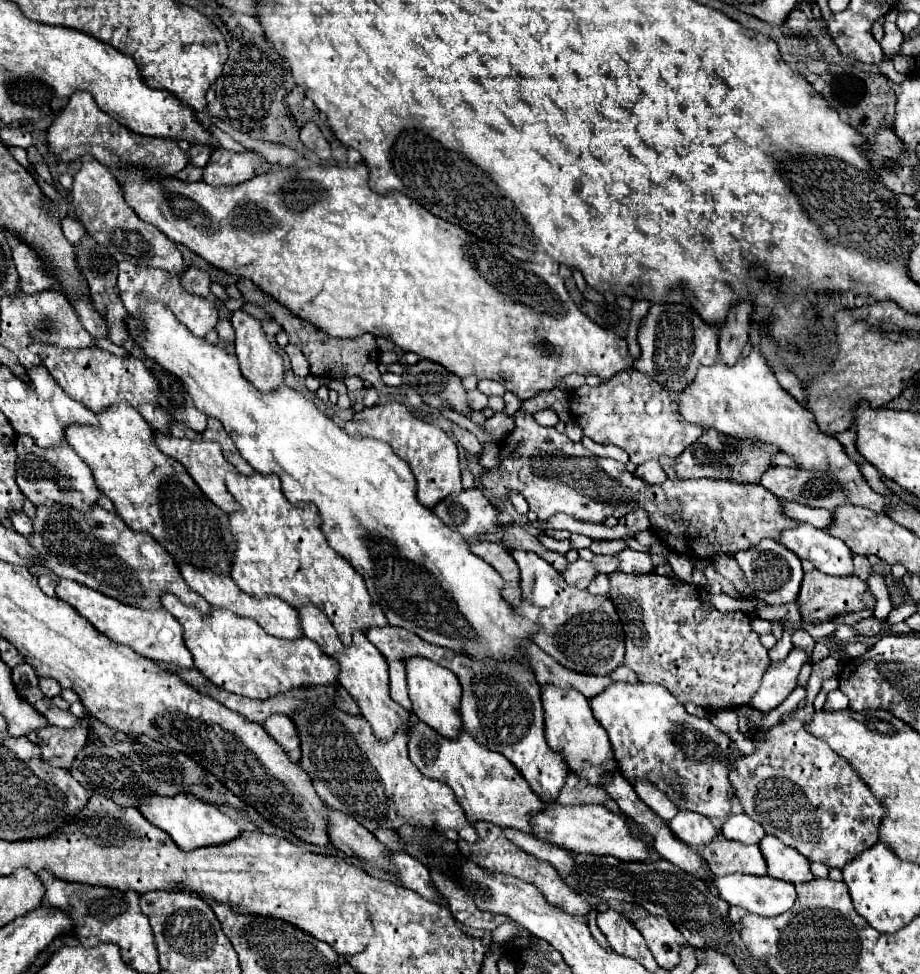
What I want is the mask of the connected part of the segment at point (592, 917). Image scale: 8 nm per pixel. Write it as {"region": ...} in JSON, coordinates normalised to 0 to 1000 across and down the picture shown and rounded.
{"region":[[[643,933],[642,936],[640,937],[640,945],[639,945],[640,955],[641,955],[642,959],[645,960],[645,962],[647,963],[647,965],[655,973],[666,976],[666,974],[661,969],[659,962],[654,959],[654,957],[651,955],[651,953],[648,949],[648,940],[649,940],[649,935]]]}

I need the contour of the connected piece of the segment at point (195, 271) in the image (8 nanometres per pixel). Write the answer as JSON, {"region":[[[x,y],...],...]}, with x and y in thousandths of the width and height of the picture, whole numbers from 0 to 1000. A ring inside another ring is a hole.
{"region":[[[203,275],[203,279],[197,285],[197,292],[203,300],[210,300],[212,304],[221,304],[221,306],[229,304],[229,300],[227,300],[229,285],[225,283],[225,279],[221,279],[216,275]]]}

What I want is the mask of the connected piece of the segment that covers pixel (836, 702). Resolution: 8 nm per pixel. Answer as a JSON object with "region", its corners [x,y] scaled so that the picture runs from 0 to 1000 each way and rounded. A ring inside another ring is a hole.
{"region":[[[905,708],[899,713],[899,721],[895,729],[905,731],[905,729],[918,729],[918,727],[921,727],[921,717],[912,708]]]}

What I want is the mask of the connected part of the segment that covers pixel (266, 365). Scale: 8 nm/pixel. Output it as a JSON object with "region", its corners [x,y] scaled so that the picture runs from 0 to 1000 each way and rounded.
{"region":[[[258,318],[251,322],[251,331],[253,331],[253,337],[255,337],[255,361],[258,361],[258,370],[260,370],[260,376],[262,376],[262,384],[273,392],[277,394],[277,398],[284,402],[297,402],[301,400],[305,394],[308,394],[308,370],[303,363],[297,361],[297,355],[292,353],[286,337],[284,337],[284,331],[275,324],[271,324],[268,320],[264,318]]]}

